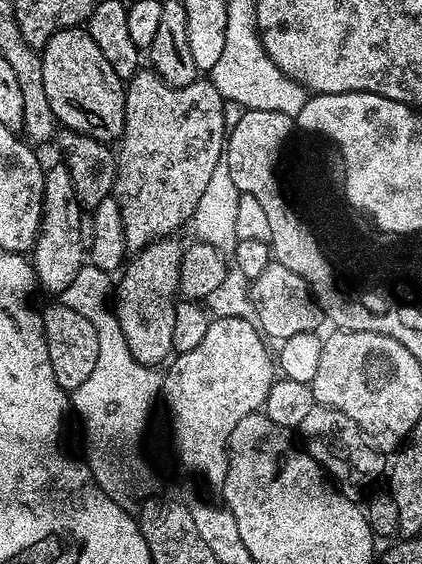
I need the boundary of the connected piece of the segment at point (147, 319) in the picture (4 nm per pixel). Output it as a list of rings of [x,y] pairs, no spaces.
[[[163,238],[141,249],[135,255],[138,257],[125,265],[121,273],[122,281],[116,284],[116,299],[112,307],[118,316],[120,330],[124,330],[124,342],[128,342],[128,350],[132,350],[141,364],[165,365],[174,352],[172,326],[176,326],[176,304],[180,299],[184,251],[183,245],[178,245],[175,240]]]

